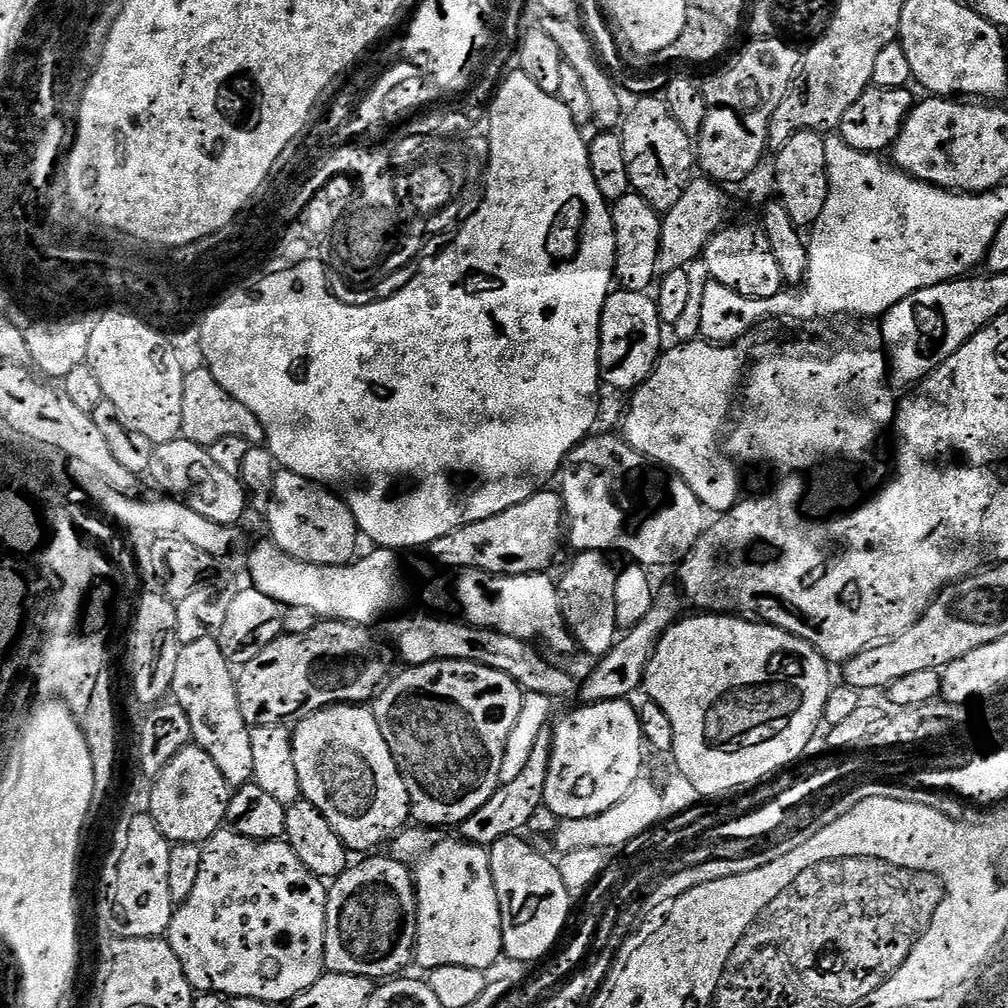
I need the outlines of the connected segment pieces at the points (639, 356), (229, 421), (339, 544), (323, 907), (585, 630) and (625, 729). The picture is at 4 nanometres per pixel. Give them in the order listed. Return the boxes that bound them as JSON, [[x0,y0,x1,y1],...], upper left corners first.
[[600,290,662,394],[182,366,266,449],[266,470,358,564],[166,830,329,1006],[557,552,620,658],[544,700,646,820]]

